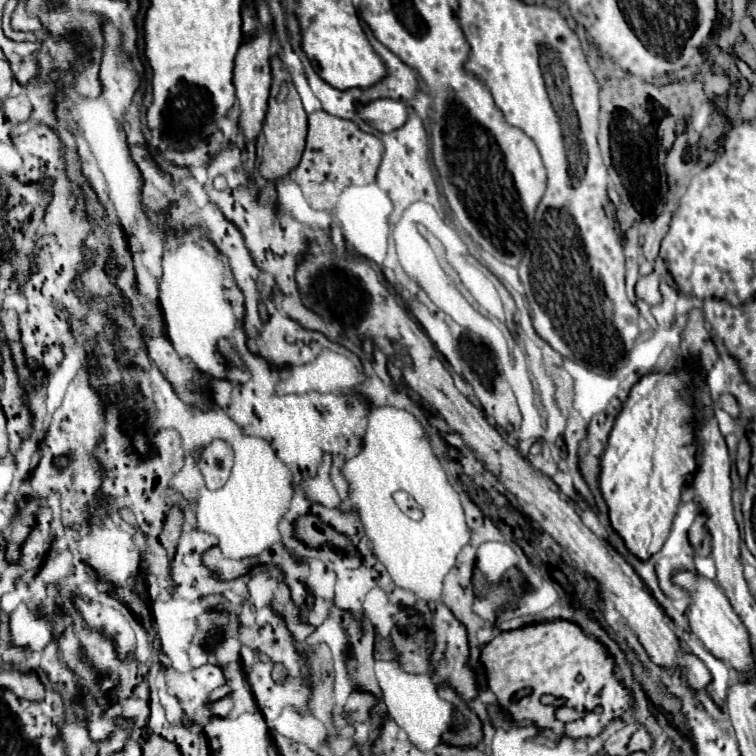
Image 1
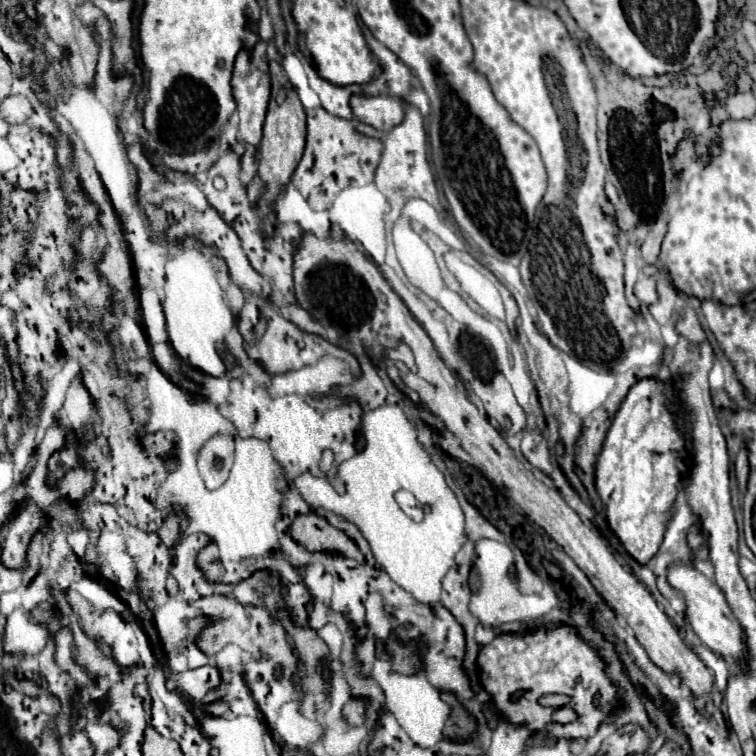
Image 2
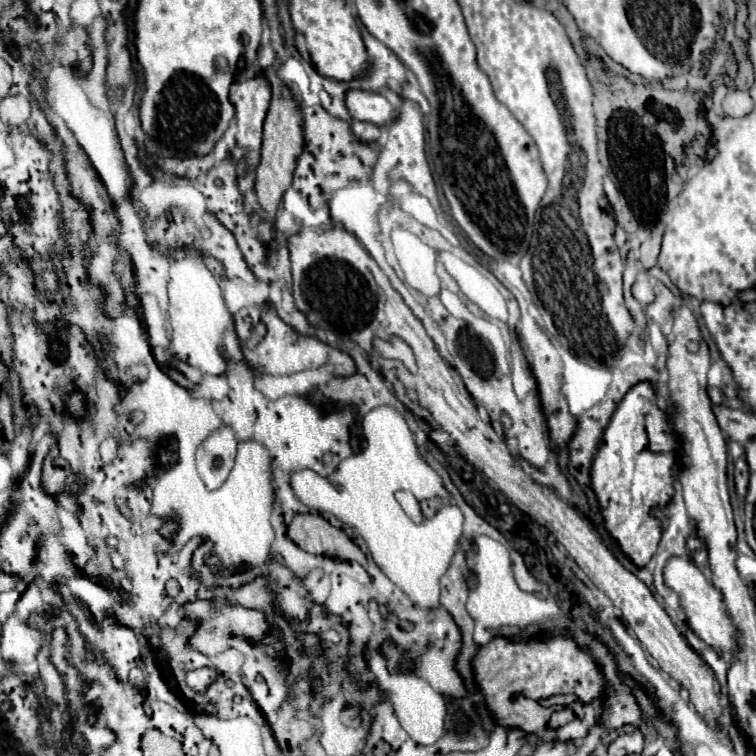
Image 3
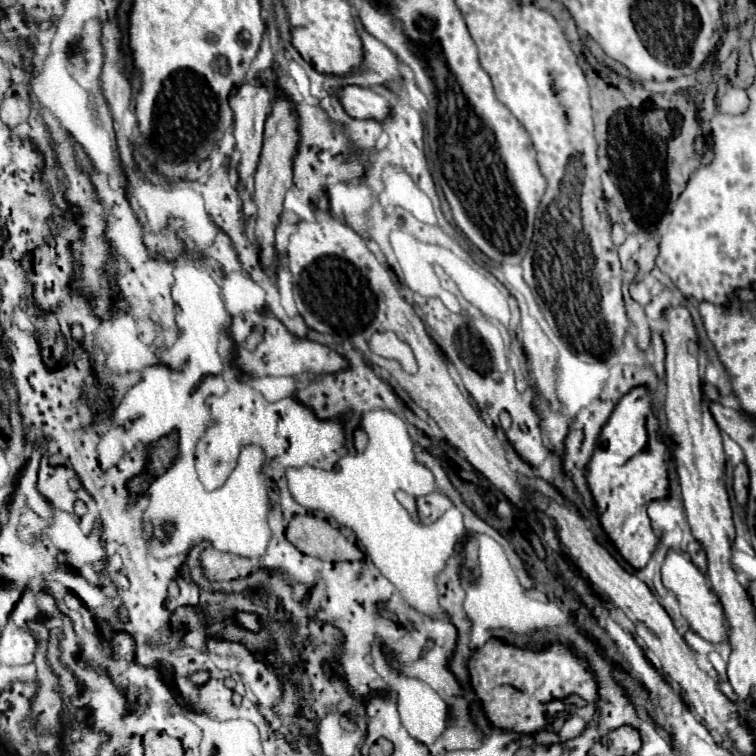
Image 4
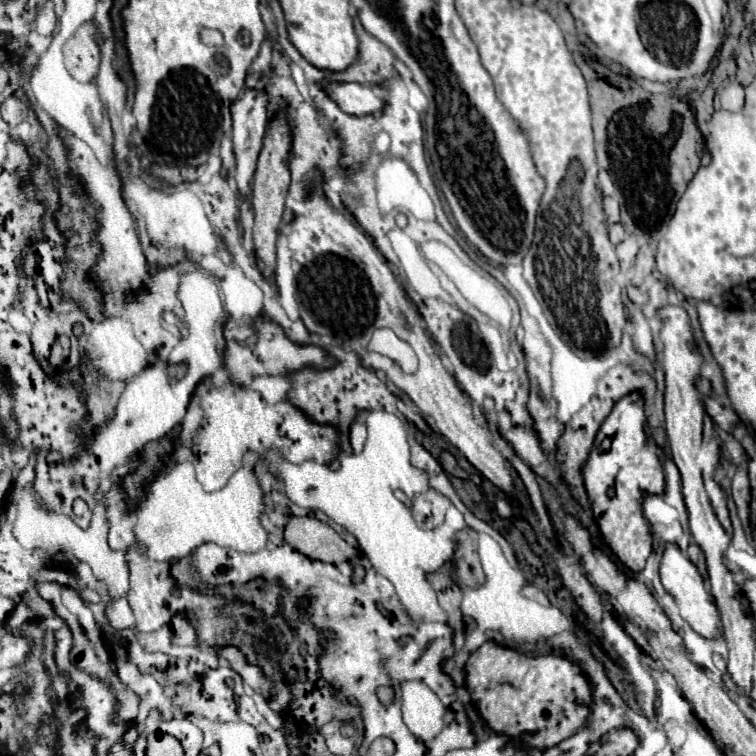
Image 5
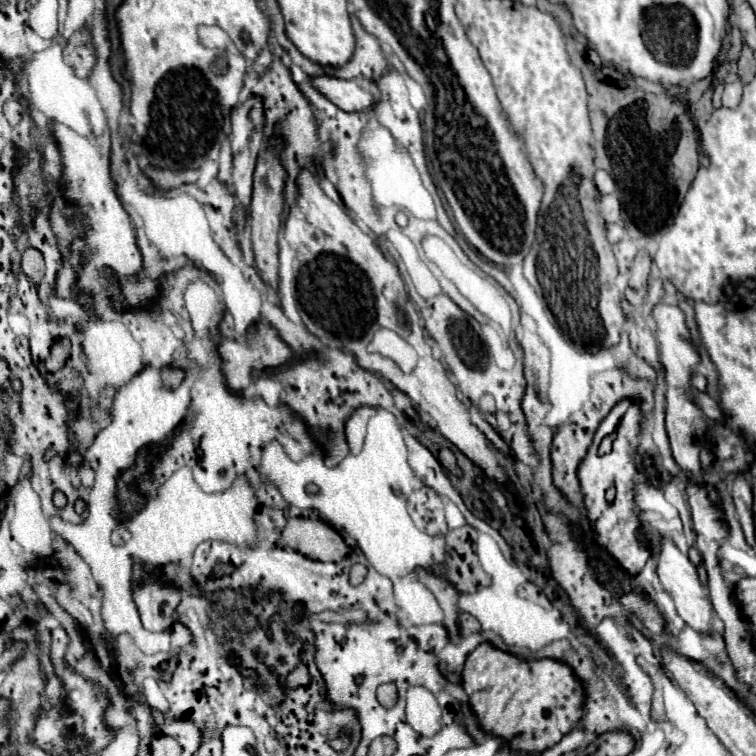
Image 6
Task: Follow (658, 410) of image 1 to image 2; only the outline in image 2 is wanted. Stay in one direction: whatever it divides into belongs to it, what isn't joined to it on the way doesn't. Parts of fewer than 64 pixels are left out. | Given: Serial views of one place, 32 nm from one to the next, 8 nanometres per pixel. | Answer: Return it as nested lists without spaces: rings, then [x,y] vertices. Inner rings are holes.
[[[660,380],[636,382],[620,404],[602,444],[600,460],[596,460],[594,480],[606,508],[608,528],[638,564],[648,564],[658,552],[678,484],[688,470],[686,436],[676,422],[680,408],[672,404],[672,398],[674,390]]]

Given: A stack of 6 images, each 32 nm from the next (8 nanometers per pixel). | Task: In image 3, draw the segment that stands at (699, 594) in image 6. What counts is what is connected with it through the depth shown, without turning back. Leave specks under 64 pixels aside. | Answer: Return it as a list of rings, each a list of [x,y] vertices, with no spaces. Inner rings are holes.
[[[672,556],[666,566],[664,566],[664,584],[668,588],[672,588],[678,596],[680,596],[680,608],[690,624],[690,628],[712,648],[716,650],[728,650],[728,652],[736,652],[736,628],[724,608],[722,596],[720,592],[716,592],[716,588],[712,586],[712,582],[696,568],[696,564],[690,558],[680,558],[680,556]]]

